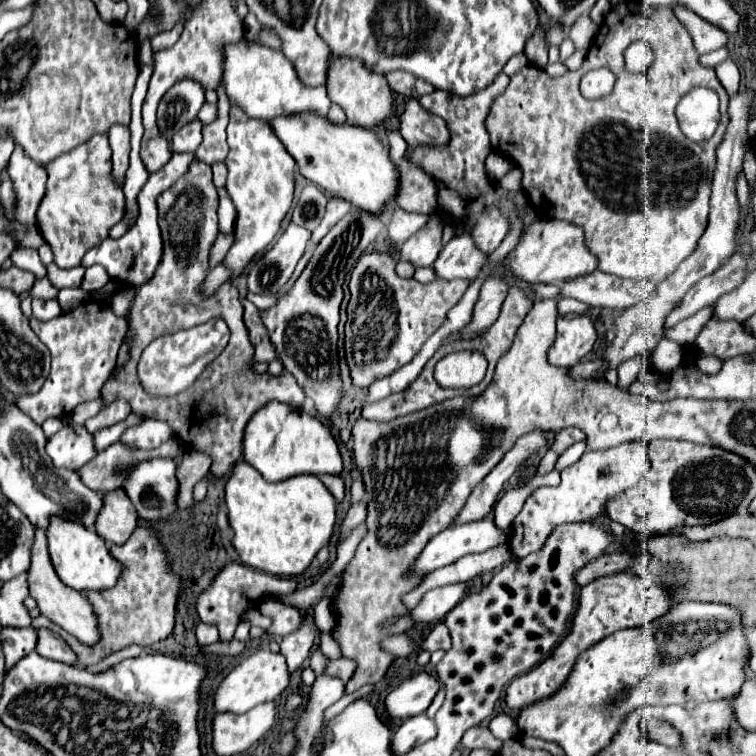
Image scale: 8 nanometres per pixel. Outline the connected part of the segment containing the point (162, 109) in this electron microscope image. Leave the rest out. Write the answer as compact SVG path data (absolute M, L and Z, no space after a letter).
M178 81L158 105L160 135L170 141L176 131L196 119L204 105L204 89L196 81Z

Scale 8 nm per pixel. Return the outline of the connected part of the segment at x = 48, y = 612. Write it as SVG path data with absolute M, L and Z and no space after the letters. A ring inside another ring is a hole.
M36 529L36 541L32 547L32 565L28 569L28 583L30 583L30 595L38 601L38 609L44 617L48 617L52 623L60 625L64 631L74 635L86 647L94 647L100 641L98 617L96 617L90 601L84 595L80 595L78 591L68 589L68 585L64 585L60 581L60 577L56 575L52 561L50 561L50 553L48 553L46 531L42 531L42 529Z

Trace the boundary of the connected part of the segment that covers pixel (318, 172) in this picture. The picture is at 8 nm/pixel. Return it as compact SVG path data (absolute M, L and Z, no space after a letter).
M278 117L270 121L274 133L294 157L300 173L320 185L332 197L344 199L354 207L380 215L394 203L400 183L400 169L390 159L390 147L372 131L350 125L328 125L322 117Z

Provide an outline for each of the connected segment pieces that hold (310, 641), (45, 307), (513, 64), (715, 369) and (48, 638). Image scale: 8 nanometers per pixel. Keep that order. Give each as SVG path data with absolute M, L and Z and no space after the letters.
M312 613L312 615L304 615L300 621L300 627L294 633L284 637L284 641L280 643L280 651L288 661L290 673L294 673L304 663L304 659L310 655L310 649L314 647L314 641L320 637L320 633L322 631L316 627L314 613Z
M34 297L34 299L32 299L32 313L34 313L40 321L48 321L48 319L52 319L52 317L58 317L62 311L60 311L60 305L58 305L56 299L46 301L46 299Z
M518 53L518 55L514 55L514 57L506 63L504 73L506 73L506 75L514 75L516 71L520 71L520 69L526 67L526 65L528 65L528 57L526 57L524 53Z
M701 355L696 360L696 365L704 373L714 375L720 371L723 361L715 356Z
M40 629L38 631L40 641L36 651L52 661L60 661L60 663L68 663L68 665L78 665L78 655L68 647L68 643L54 631L50 629Z

